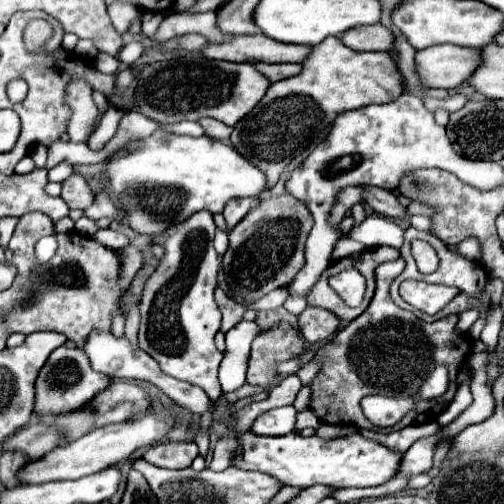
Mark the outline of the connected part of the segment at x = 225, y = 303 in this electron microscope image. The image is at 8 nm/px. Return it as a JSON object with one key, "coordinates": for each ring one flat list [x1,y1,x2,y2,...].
{"coordinates":[[219,286,215,288,215,300,217,300,217,306,223,314,223,322,221,322,223,332,227,332,229,328,233,328,235,324,239,324,243,320,245,308,241,304,237,304,233,298,229,298]]}

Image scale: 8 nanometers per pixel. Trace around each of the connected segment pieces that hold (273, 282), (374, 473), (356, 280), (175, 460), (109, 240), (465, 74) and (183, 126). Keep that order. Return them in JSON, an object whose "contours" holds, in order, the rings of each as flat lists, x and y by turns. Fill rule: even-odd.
{"contours":[[[289,194,263,198,231,232,229,250,223,254,223,270,229,288,245,302,257,302,275,288,285,288,305,266,305,240,313,226,307,206]],[[245,432,237,434,235,438,239,446,231,458,231,466,237,466,239,470,269,474,283,486,293,486,293,482,301,482,295,484,297,488,309,488,315,484,333,488,379,486,395,476,401,460,389,448,385,448,379,442,363,438,359,432,337,438,321,438,317,434,303,438,297,432,271,438],[305,474,309,474,309,478,305,478]],[[349,268,331,276,329,284,339,292,339,296,351,307,361,304,366,288,365,278,355,269]],[[163,442,145,450,143,458,161,468,189,468,197,456,195,442]],[[105,228,105,230,97,230,93,236,93,240,99,240,103,246,109,246,109,248,123,248,129,244,129,240,119,232,119,230,111,230,111,228]],[[453,44,429,46,415,54,417,74,427,88,455,88,463,84,479,66,477,48,461,48]],[[179,122,173,126,167,126,167,130,175,132,175,134,189,134,189,136,203,136,205,134,203,126,199,126,197,122]]]}

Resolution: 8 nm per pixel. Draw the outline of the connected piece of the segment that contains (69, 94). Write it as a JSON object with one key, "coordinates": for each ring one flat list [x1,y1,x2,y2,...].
{"coordinates":[[71,78,65,90,65,104,71,110,67,134,73,142,85,142,95,128,99,110,91,98,91,86,83,78]]}

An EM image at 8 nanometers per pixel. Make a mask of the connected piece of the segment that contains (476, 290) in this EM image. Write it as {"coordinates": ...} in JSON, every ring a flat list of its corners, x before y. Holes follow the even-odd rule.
{"coordinates":[[407,228,405,230,405,242,403,242,403,258,405,258,405,262,407,262,407,266,405,266,405,270,401,272,401,276,391,284,391,298,393,298,393,302,397,304,397,306,401,306,401,308,405,308,405,302,401,302,401,296,399,296,399,292,397,292,397,288,399,288,399,284,403,282,403,280,407,280,407,278,415,278,415,280,425,280,425,282,433,282,433,284,445,284,445,286,457,286,459,288,459,294,437,314,437,316,419,316,421,320,425,320,425,322,435,322,435,320,439,320,439,318,445,318,447,314,459,314,459,312,463,312,463,310,477,310,479,312,479,320,471,326,471,330,469,330,469,336,471,338,479,338,479,334,481,334,481,330,483,330,483,326,485,326,485,322,487,322,487,312,489,312,489,306,485,306,483,302,481,302,481,294,483,294,483,288,485,288,488,282,488,275,483,266,479,264,479,262,471,262,471,260,467,260,465,256,461,256,461,254,457,254,455,250,451,250,447,244,443,244,439,238,435,238,433,234,427,234,427,232,419,232,419,230,415,230,415,228],[415,238,419,238,419,240,425,240,425,242,429,242,435,250,437,250,437,256,439,256,439,268,437,268,437,272,433,272,433,274,429,274,429,276,423,276,419,270,417,270,417,266,415,266,415,260,413,260,413,256,411,256,411,240,415,240]]}

